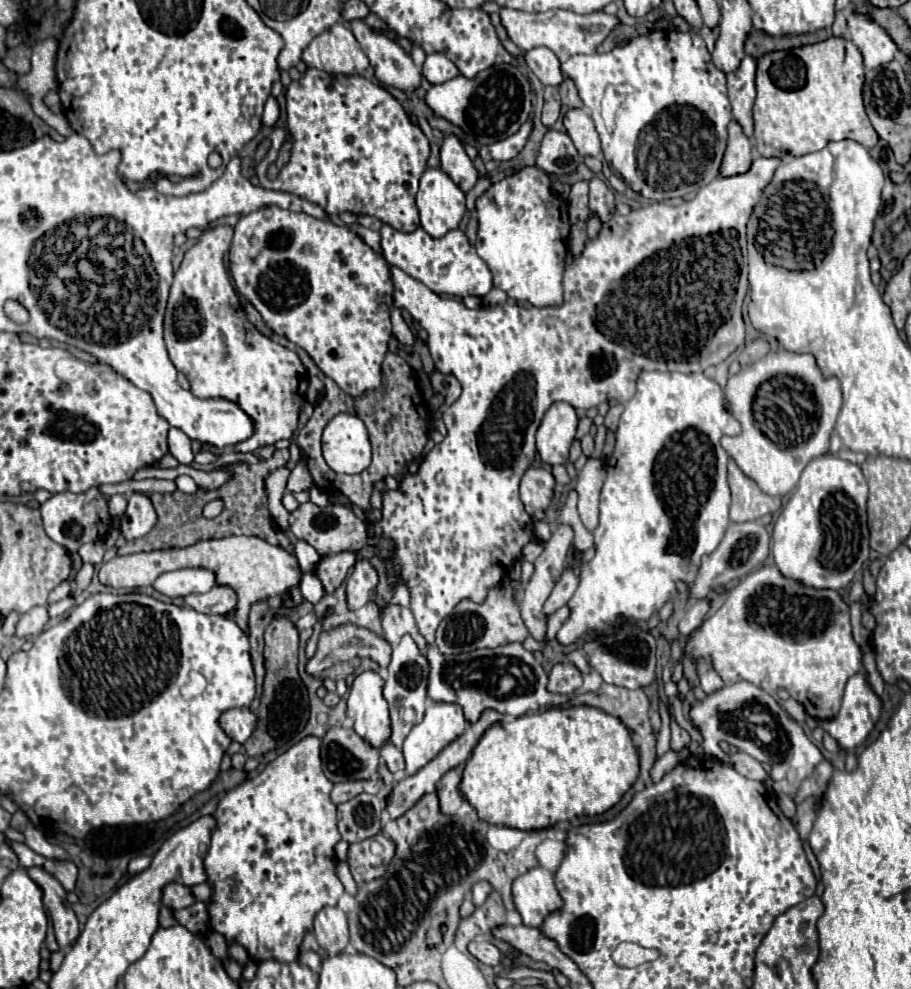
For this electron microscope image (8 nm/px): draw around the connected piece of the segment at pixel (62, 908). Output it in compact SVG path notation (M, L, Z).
M32 866L26 872L40 886L40 890L44 894L42 898L52 916L52 924L54 924L54 932L56 932L56 940L58 940L60 948L74 944L74 940L78 938L80 926L78 926L76 914L72 912L72 908L66 900L66 890L52 874L42 870L40 866Z

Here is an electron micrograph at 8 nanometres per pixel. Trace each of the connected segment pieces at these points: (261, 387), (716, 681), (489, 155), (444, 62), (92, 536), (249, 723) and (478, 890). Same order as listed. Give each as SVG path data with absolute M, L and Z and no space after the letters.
M214 226L198 238L198 242L186 250L184 260L174 274L170 298L164 316L164 342L176 370L182 370L190 382L190 390L198 398L226 398L236 402L254 422L254 432L248 440L234 444L234 452L254 452L256 448L274 444L282 438L290 438L298 428L298 414L304 404L308 388L308 374L296 352L272 342L260 334L254 324L248 322L246 312L232 288L232 282L224 268L224 254L230 250L234 228Z
M708 660L698 662L698 674L700 674L700 686L702 686L702 690L706 694L712 694L712 692L716 692L716 690L720 690L724 686L722 678L712 670Z
M532 116L520 126L520 130L500 142L494 142L494 144L488 144L488 146L482 146L480 148L480 156L484 162L490 162L490 160L510 160L514 158L526 144L530 132L532 132Z
M434 52L434 54L426 56L426 62L422 66L422 76L430 84L444 84L444 82L452 80L454 76L458 76L458 68L444 54Z
M90 488L82 494L74 494L74 492L60 492L54 494L50 500L46 500L42 506L42 520L44 520L44 530L46 534L62 544L68 552L76 552L82 544L86 542L94 542L96 538L100 538L100 518L110 518L108 514L108 500L106 496L98 490L98 488Z
M232 708L222 712L220 726L228 738L236 742L246 742L256 728L256 716L248 708Z
M478 882L478 884L474 884L474 888L472 888L472 900L474 900L474 904L476 904L476 906L484 904L484 900L486 900L486 896L488 896L490 892L492 892L490 882Z

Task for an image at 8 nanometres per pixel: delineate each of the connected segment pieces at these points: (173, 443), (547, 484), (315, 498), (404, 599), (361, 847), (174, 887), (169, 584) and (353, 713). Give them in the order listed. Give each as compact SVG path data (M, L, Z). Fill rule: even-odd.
M170 428L168 432L168 450L180 464L190 464L194 460L194 454L190 450L190 438L178 428Z
M530 468L522 476L520 496L532 520L544 520L554 494L554 476L546 468Z
M313 485L311 491L309 490L309 493L310 493L310 501L313 502L314 504L322 508L324 508L324 506L328 506L331 504L328 497L326 496L326 493L316 485Z
M398 584L398 588L394 590L394 596L388 604L400 604L400 606L408 606L410 604L410 592L406 592L404 584Z
M376 834L368 840L362 842L354 842L348 848L348 866L350 872L356 880L356 884L362 882L370 882L378 876L382 876L382 872L386 872L386 864L390 864L394 856L394 842L390 838L386 838L384 834ZM374 842L380 844L380 852L376 852L372 846Z
M168 884L164 888L164 906L170 906L174 910L180 910L180 908L188 908L196 902L190 886L184 886L184 884Z
M184 568L160 574L152 586L154 590L158 590L168 598L184 598L188 594L208 592L212 586L216 586L216 582L214 582L214 572L210 570Z
M366 670L354 678L348 692L346 716L354 720L354 730L374 748L380 748L390 738L390 716L382 688L380 674Z

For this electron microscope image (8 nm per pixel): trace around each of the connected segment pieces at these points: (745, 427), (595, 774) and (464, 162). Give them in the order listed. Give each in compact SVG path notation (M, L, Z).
M784 348L768 352L764 358L750 362L738 374L730 376L724 388L724 396L726 410L740 422L742 432L738 436L722 436L720 444L740 466L740 470L748 478L752 478L762 492L770 496L790 494L796 488L802 468L808 464L808 460L818 458L828 450L830 434L842 408L842 390L838 378L824 378L812 354L796 354Z
M594 706L548 708L532 716L498 722L484 732L466 762L460 792L488 824L504 824L518 830L546 828L574 816L596 816L610 810L630 790L640 774L638 752L624 722Z
M446 136L444 144L440 148L440 160L442 170L464 190L472 190L478 180L478 170L474 168L472 160L464 152L464 146L456 136Z

